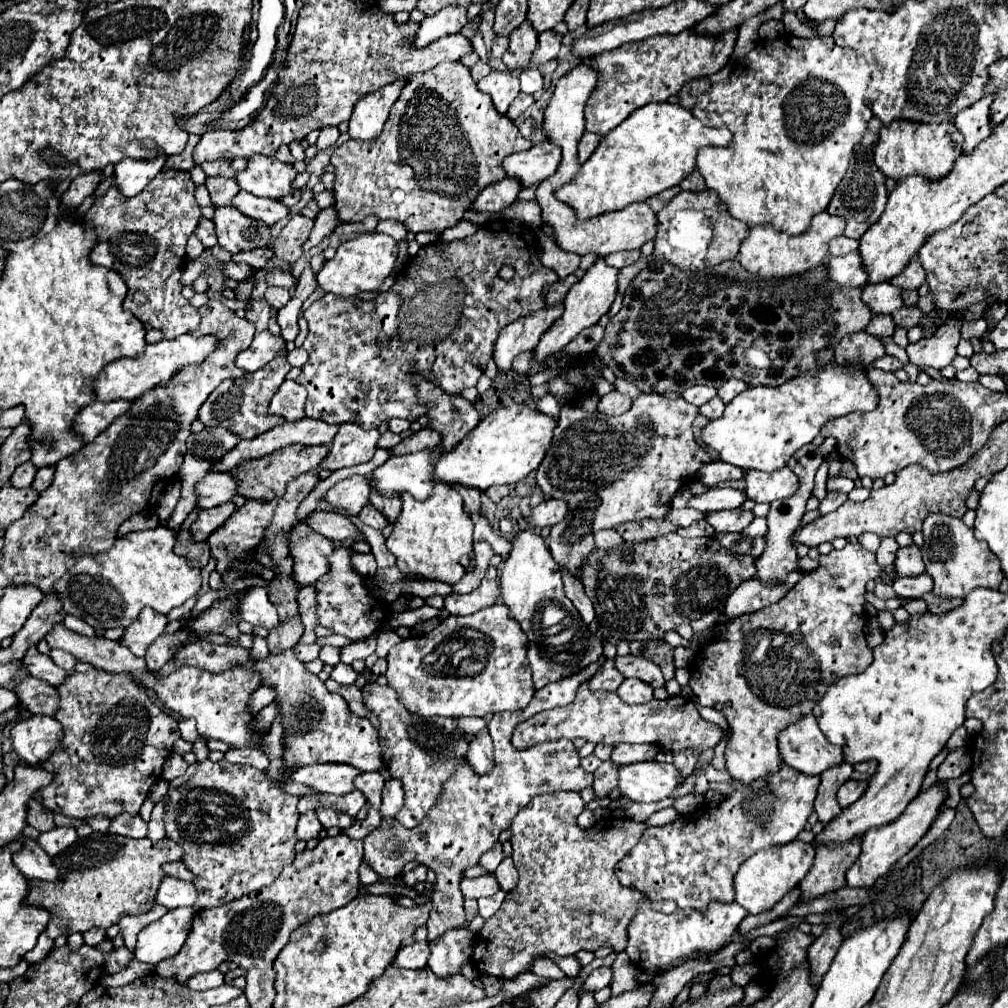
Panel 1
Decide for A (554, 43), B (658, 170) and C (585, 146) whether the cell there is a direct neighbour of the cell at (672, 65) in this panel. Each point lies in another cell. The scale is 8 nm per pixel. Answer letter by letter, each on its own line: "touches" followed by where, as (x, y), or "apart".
A: apart
B: touches (631, 113)
C: touches (594, 132)

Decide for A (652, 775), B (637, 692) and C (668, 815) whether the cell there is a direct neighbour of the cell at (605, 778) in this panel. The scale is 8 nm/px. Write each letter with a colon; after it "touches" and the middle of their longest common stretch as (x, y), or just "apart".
A: touches (616, 777)
B: apart
C: apart

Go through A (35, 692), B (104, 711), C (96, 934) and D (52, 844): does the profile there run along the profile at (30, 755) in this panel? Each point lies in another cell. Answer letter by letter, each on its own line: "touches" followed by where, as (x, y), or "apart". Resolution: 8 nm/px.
A: touches (44, 714)
B: touches (59, 744)
C: apart
D: apart

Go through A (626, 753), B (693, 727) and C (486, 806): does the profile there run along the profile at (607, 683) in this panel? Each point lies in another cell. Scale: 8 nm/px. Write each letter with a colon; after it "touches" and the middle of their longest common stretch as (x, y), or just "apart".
A: apart
B: touches (599, 690)
C: touches (597, 671)

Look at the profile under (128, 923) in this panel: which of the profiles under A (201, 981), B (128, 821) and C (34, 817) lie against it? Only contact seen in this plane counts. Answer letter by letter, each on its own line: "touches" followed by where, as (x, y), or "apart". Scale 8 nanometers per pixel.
A: apart
B: apart
C: apart

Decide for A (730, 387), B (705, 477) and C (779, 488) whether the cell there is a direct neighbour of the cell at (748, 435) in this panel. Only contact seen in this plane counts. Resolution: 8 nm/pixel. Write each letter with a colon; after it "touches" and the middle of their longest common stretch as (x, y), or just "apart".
A: touches (736, 395)
B: touches (733, 464)
C: touches (766, 470)

